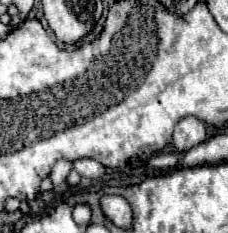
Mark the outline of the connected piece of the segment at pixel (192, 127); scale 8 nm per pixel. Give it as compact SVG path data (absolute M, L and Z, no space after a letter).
M196 117L182 119L174 129L174 147L178 153L184 153L206 141L206 125Z

